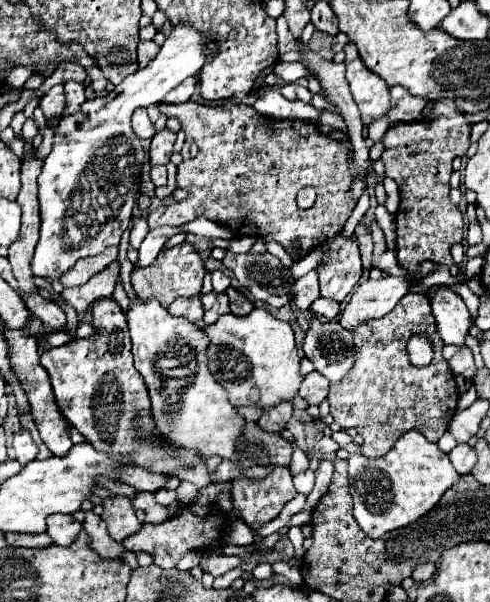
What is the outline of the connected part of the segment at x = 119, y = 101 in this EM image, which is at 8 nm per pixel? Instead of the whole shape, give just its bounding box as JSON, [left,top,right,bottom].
[32,21,218,279]

